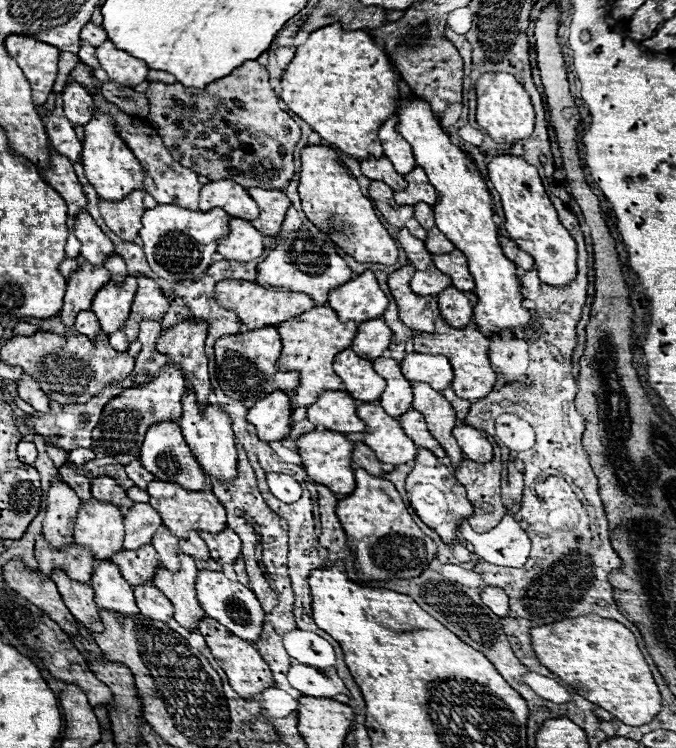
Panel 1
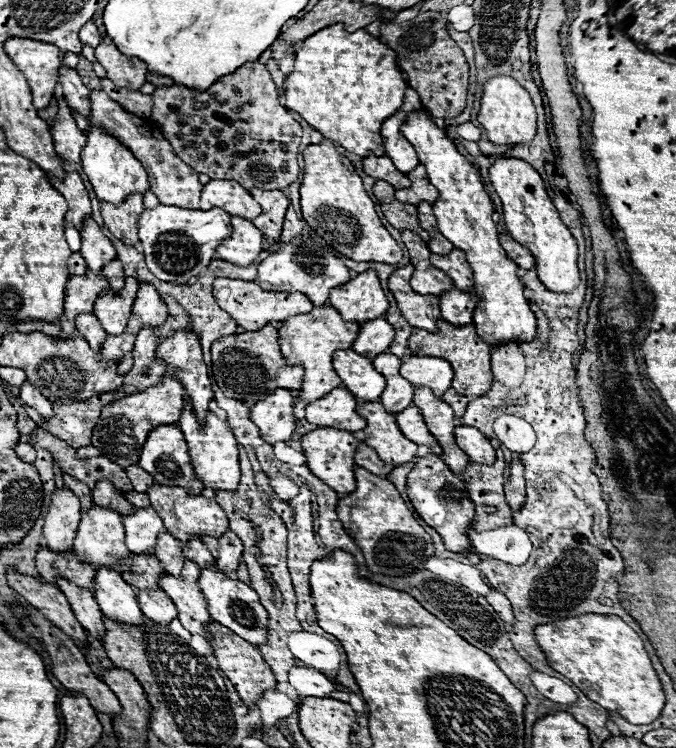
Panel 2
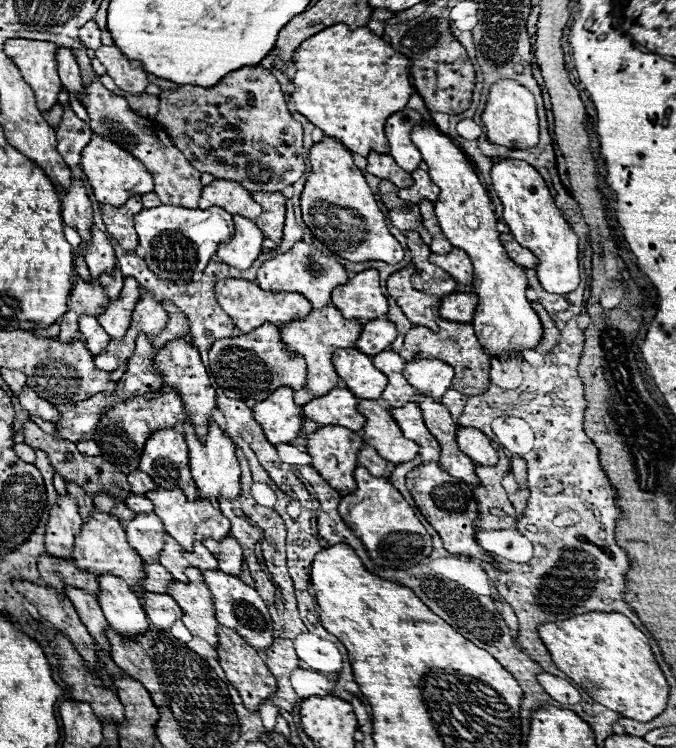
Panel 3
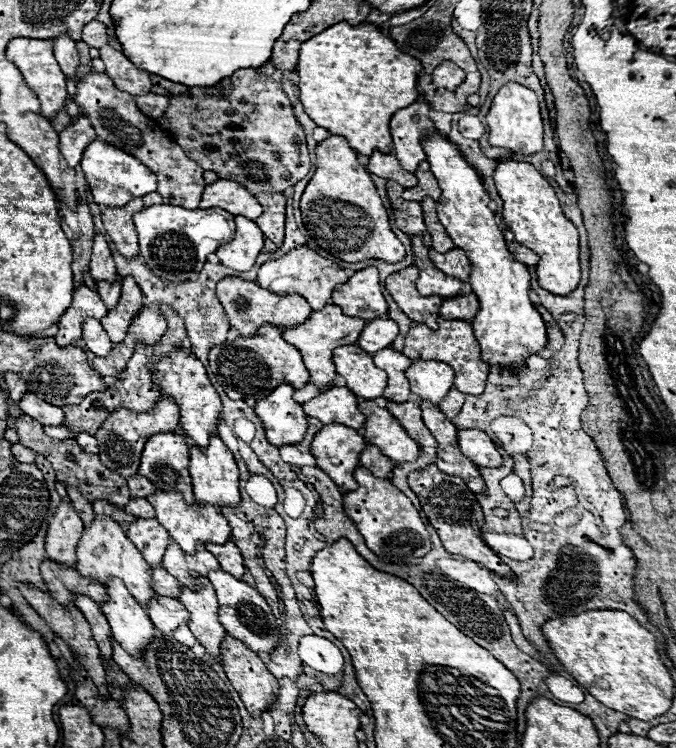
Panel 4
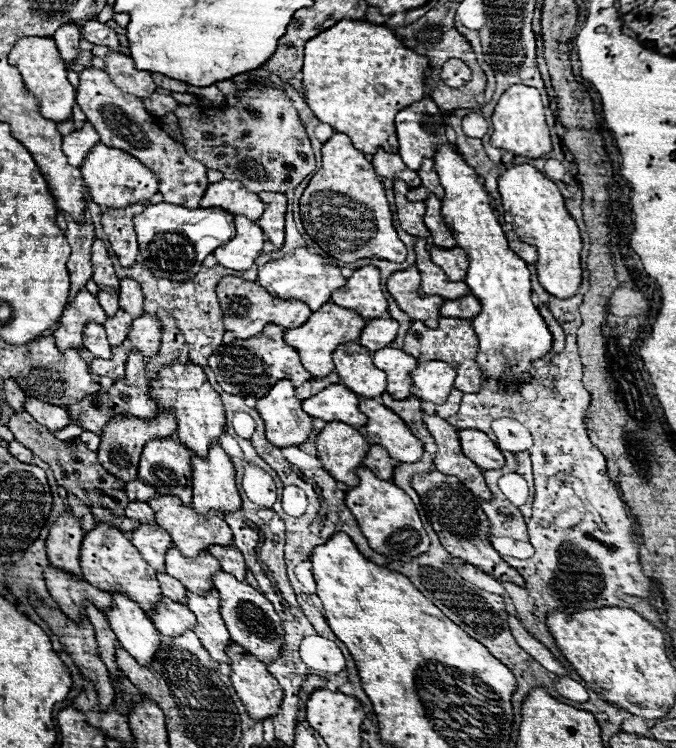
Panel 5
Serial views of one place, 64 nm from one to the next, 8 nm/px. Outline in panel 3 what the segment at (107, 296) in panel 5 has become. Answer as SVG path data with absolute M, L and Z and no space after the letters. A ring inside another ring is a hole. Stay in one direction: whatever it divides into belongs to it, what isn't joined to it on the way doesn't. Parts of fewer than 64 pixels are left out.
M114 266L110 274L102 274L98 280L102 282L102 286L104 286L104 292L108 294L108 298L116 298L116 296L120 294L120 290L122 290L124 276L120 274L120 268L118 268L118 266Z

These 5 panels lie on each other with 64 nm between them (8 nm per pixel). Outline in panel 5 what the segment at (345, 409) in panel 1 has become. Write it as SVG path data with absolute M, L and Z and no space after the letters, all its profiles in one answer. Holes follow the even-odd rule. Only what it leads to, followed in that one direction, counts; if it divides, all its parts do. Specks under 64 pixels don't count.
M332 384L312 398L302 402L306 414L324 422L344 422L352 428L362 428L368 418L358 410L358 396L342 384Z

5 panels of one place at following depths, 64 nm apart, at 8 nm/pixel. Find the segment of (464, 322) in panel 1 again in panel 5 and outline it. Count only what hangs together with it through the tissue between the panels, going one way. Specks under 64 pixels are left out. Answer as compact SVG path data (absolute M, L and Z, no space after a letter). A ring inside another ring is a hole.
M472 294L456 298L456 300L446 300L440 308L440 314L446 318L474 318L480 312L480 302Z

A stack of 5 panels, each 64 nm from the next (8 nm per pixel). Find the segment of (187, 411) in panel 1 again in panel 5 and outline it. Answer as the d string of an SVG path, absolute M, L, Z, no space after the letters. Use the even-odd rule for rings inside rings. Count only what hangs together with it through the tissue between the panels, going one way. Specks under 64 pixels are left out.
M214 442L208 450L206 458L192 456L192 486L194 486L194 498L192 508L198 514L206 514L208 510L216 510L218 514L224 512L236 512L242 506L238 488L236 488L236 470L230 460L230 456L224 452L220 442Z

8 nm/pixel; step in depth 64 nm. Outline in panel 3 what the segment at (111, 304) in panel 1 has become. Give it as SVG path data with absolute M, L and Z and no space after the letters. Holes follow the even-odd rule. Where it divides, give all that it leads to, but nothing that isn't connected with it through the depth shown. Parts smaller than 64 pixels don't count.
M134 278L124 280L124 288L116 300L110 300L104 306L98 322L110 334L110 338L122 338L130 326L130 316L140 298L140 286Z

